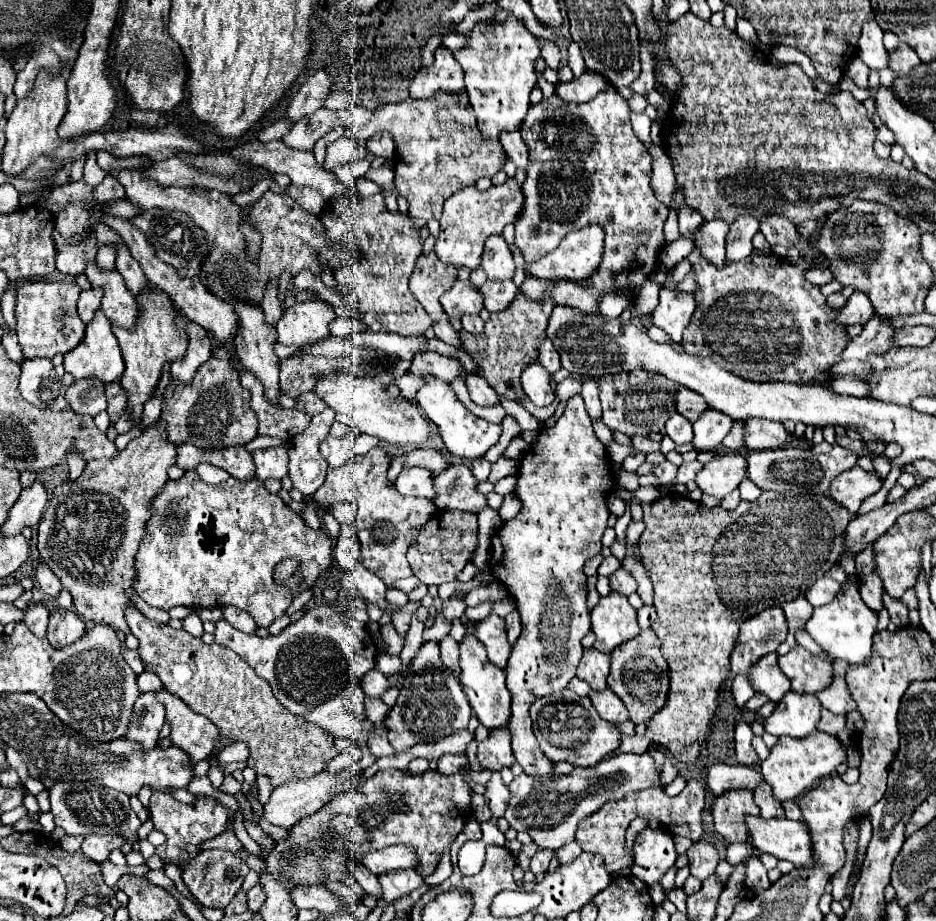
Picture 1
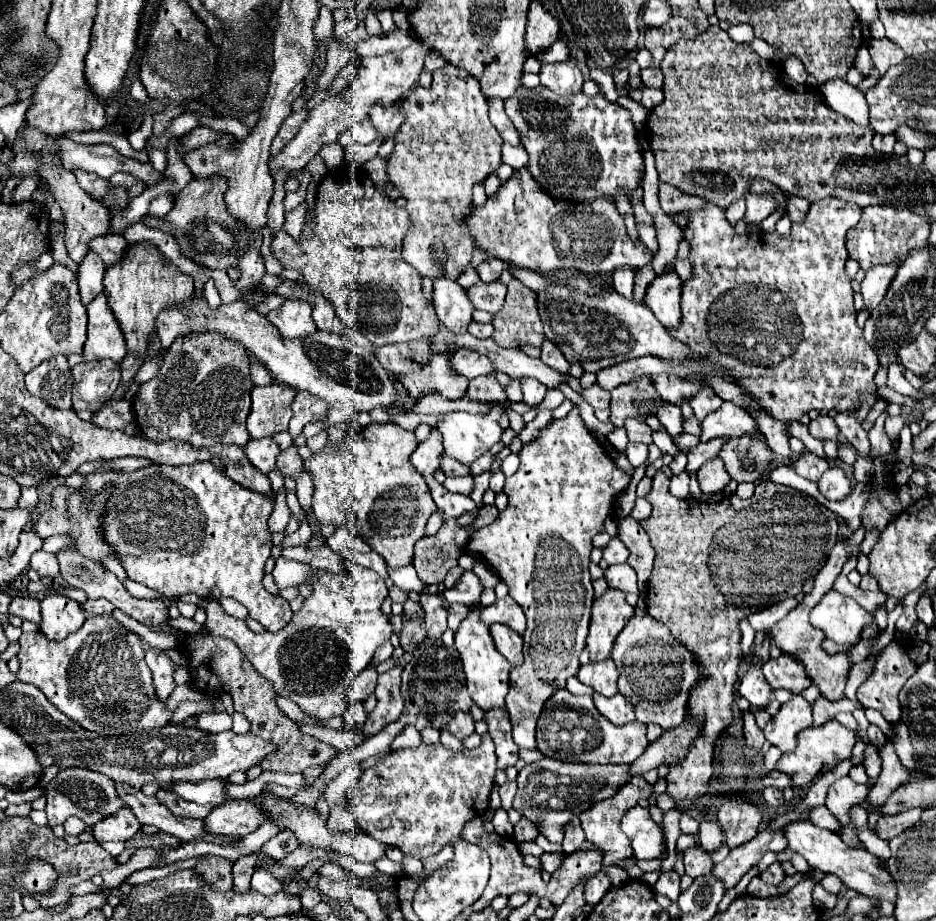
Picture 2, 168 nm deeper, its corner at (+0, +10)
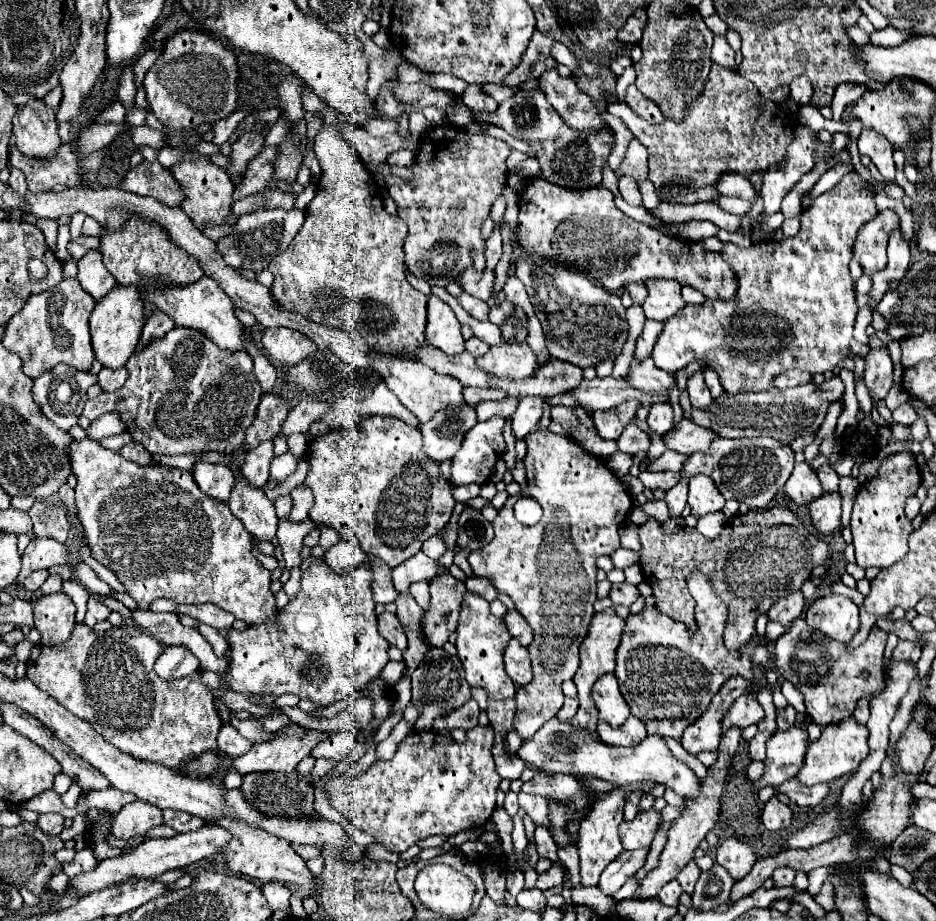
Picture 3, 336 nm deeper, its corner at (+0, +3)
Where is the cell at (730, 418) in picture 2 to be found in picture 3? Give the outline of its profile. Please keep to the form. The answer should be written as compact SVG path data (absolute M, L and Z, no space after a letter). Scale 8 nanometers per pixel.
M681 420L677 426L673 426L665 436L663 442L669 450L679 454L693 454L697 450L707 450L709 444L715 440L715 432L701 428L693 424L691 420Z

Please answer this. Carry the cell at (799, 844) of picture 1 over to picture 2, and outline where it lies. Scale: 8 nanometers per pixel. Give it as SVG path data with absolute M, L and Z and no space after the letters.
M797 819L785 825L785 839L787 839L787 847L797 851L799 855L803 855L807 859L807 863L813 869L825 871L825 873L833 873L837 875L849 889L855 889L857 893L871 897L871 899L887 899L891 903L895 903L895 883L891 879L891 875L879 867L879 861L873 853L869 853L863 847L849 847L841 841L841 837L829 829L821 829L817 825L813 825L809 819Z

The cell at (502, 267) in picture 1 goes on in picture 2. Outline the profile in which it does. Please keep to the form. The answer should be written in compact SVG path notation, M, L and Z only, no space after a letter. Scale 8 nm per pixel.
M487 259L487 261L483 261L483 263L477 267L477 271L479 271L481 281L491 283L491 281L497 281L497 279L501 277L501 273L503 273L503 269L505 269L505 267L507 267L507 265L505 265L503 261Z

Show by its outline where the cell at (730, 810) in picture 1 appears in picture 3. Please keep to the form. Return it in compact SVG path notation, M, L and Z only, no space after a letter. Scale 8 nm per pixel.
M727 838L719 844L715 860L733 876L733 880L741 880L751 872L757 858L749 844L743 844L739 838Z

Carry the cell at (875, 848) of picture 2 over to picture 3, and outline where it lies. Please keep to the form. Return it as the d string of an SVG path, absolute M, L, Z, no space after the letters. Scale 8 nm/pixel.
M891 864L892 876L904 887L911 887L913 883L912 875L900 866Z

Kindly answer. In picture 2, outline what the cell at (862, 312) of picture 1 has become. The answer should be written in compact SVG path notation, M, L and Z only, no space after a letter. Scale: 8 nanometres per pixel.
M895 265L875 267L875 269L867 271L865 279L861 281L861 295L863 295L863 301L865 301L867 309L873 309L881 303L881 299L885 297L887 289L889 289L889 283L893 281L895 273L897 273Z

